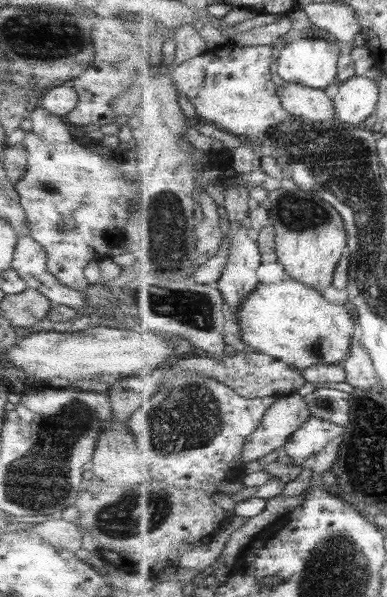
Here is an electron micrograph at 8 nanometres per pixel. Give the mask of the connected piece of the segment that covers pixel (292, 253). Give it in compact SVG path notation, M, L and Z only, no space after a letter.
M301 189L269 191L269 202L271 203L270 220L276 231L278 262L284 266L286 276L292 276L294 280L303 282L316 290L326 290L328 286L333 286L336 267L339 265L341 258L347 254L347 230L343 216L339 210L332 206L332 203L326 202L320 195L311 191Z

